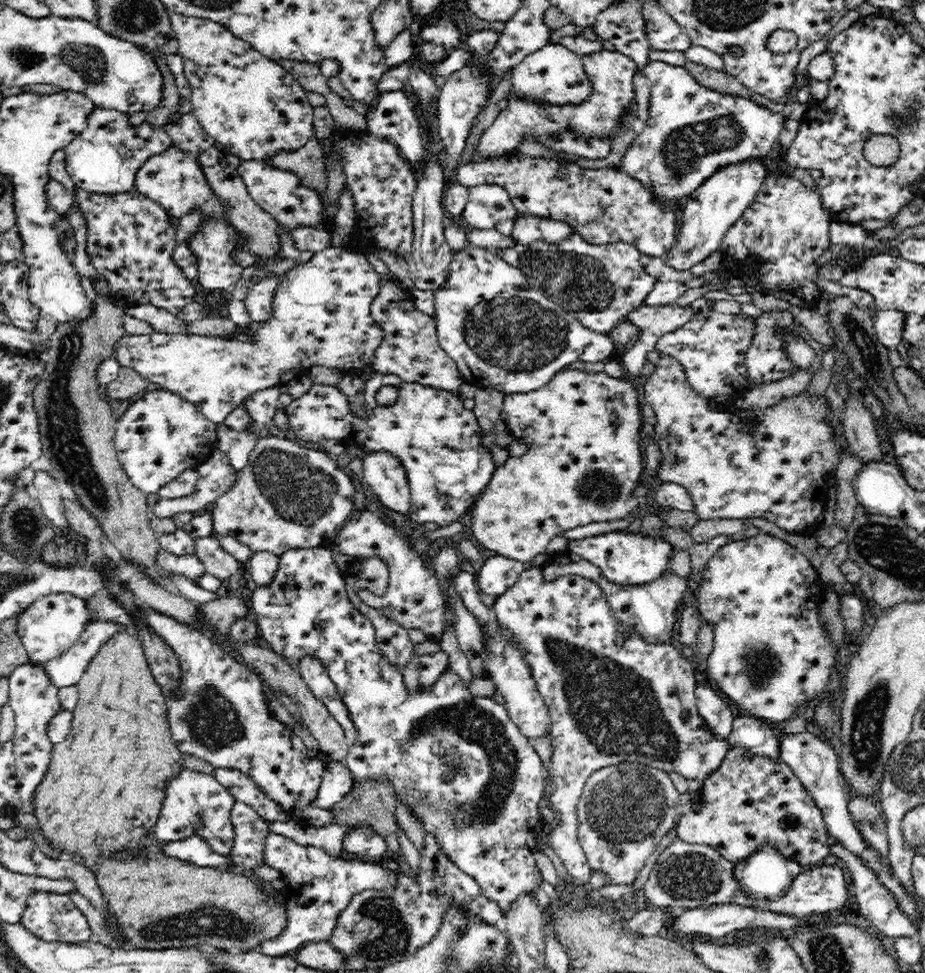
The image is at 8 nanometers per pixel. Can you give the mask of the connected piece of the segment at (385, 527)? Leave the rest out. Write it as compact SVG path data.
M360 506L350 520L334 538L331 550L338 550L356 558L375 555L386 563L389 571L389 586L384 597L376 596L368 590L360 590L360 600L370 608L383 612L387 618L400 623L408 631L422 630L430 640L440 642L446 625L454 625L454 610L446 609L439 581L432 570L426 568L425 562L412 551L409 538L402 535L394 524L384 521L374 511L362 509Z

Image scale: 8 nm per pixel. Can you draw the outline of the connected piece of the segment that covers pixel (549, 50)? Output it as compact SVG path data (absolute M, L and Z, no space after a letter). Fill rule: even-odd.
M560 43L546 44L528 53L511 71L510 82L510 97L522 103L542 107L581 107L593 99L593 84L586 74L583 55L569 51Z

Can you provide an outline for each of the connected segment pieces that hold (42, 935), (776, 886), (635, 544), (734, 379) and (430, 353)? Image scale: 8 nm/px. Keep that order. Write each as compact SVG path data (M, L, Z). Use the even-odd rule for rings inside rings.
M41 889L28 897L26 906L21 916L22 926L35 938L42 939L42 942L82 944L92 940L92 932L86 917L74 905L70 896Z
M765 846L757 852L756 855L750 856L744 862L733 865L736 879L740 881L741 888L752 897L774 898L786 892L790 888L794 878L804 869L796 862L786 859L778 851L772 851L772 846Z
M612 531L589 536L580 540L569 540L568 550L585 557L602 570L603 576L615 584L647 584L654 581L669 567L676 548L660 536L642 535L629 531Z
M711 310L694 313L692 318L680 328L668 331L657 340L655 349L661 354L675 358L683 366L687 382L703 397L738 397L746 394L746 392L752 390L752 387L754 387L751 384L747 384L747 368L743 366L743 361L746 360L746 350L750 346L752 338L754 338L754 317L742 313L738 313L737 315L723 314Z
M379 278L378 296L370 304L370 318L382 330L382 342L374 350L369 368L379 375L398 376L402 381L456 392L464 382L462 372L440 346L434 318L418 310L410 290L402 288L395 280Z

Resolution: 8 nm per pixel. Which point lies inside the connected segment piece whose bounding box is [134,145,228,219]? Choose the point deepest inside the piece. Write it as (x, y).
(174, 179)

